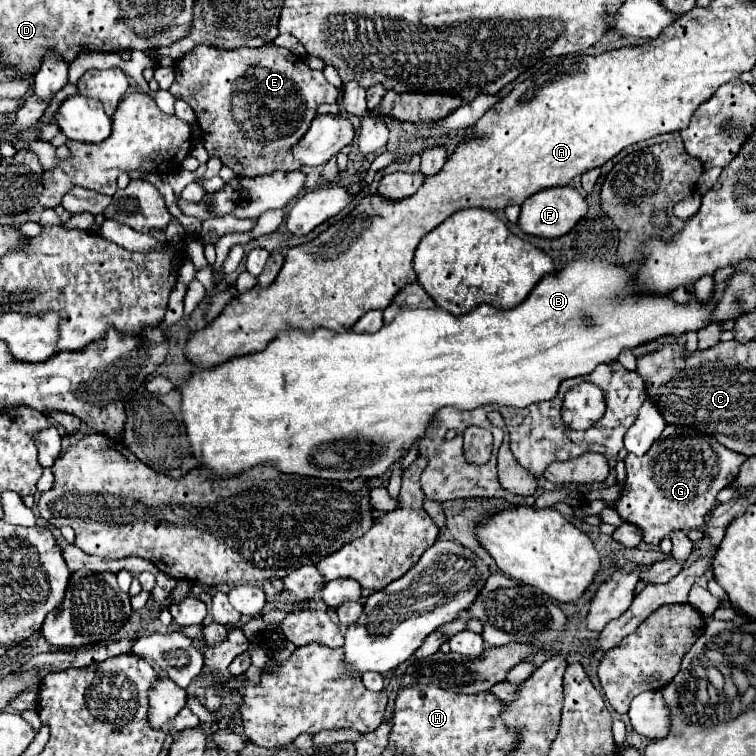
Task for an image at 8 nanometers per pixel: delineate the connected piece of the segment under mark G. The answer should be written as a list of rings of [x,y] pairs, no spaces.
[[[667,425],[643,457],[629,455],[625,459],[627,483],[615,509],[623,521],[635,523],[643,531],[645,543],[659,545],[673,529],[687,533],[695,527],[703,527],[707,513],[717,505],[717,493],[733,483],[745,459],[747,457],[727,449],[711,435]]]

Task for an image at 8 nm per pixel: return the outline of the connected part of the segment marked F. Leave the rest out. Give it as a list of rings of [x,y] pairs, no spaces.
[[[557,187],[557,189],[543,189],[535,195],[531,195],[521,205],[521,215],[517,225],[523,233],[543,237],[543,239],[557,239],[565,233],[569,233],[577,221],[587,213],[587,201],[581,197],[581,193],[573,187]]]

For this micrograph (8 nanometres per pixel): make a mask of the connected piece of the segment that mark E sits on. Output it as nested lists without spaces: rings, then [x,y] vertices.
[[[273,43],[259,49],[219,49],[213,45],[197,45],[175,65],[175,83],[171,85],[169,93],[175,99],[189,103],[189,107],[197,115],[197,123],[203,131],[203,145],[209,155],[219,157],[223,165],[239,177],[257,177],[275,169],[301,169],[301,163],[297,159],[287,161],[291,149],[307,133],[311,121],[317,115],[317,107],[321,103],[335,103],[339,97],[339,89],[327,83],[323,71],[309,69],[303,59],[293,55],[289,49],[277,47]]]

